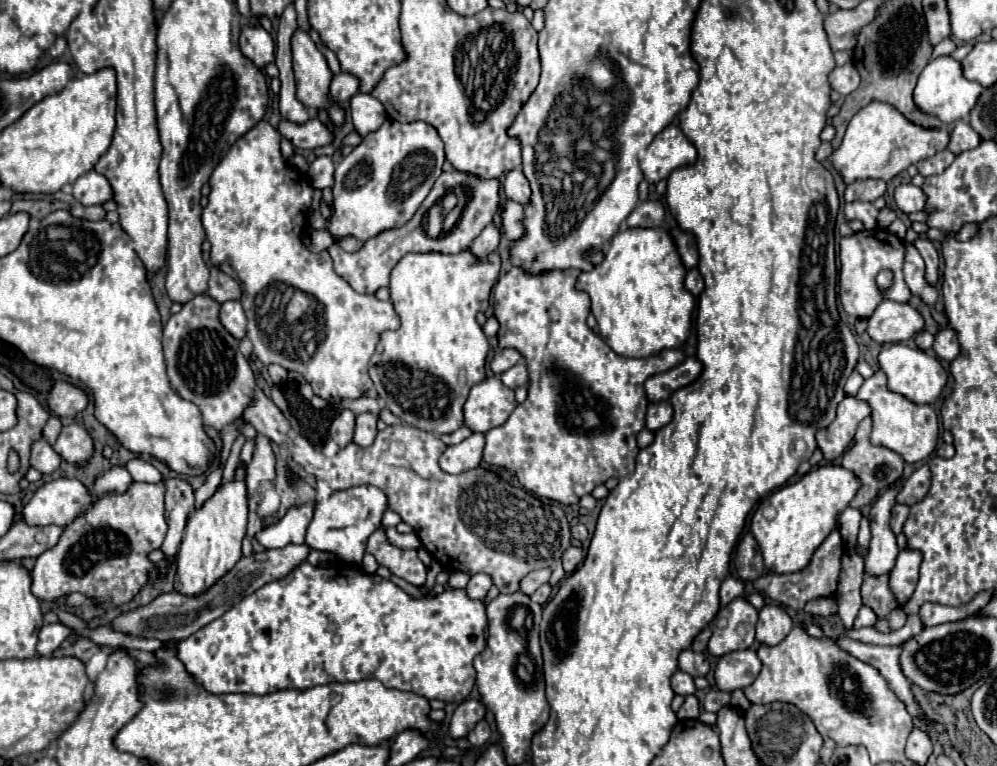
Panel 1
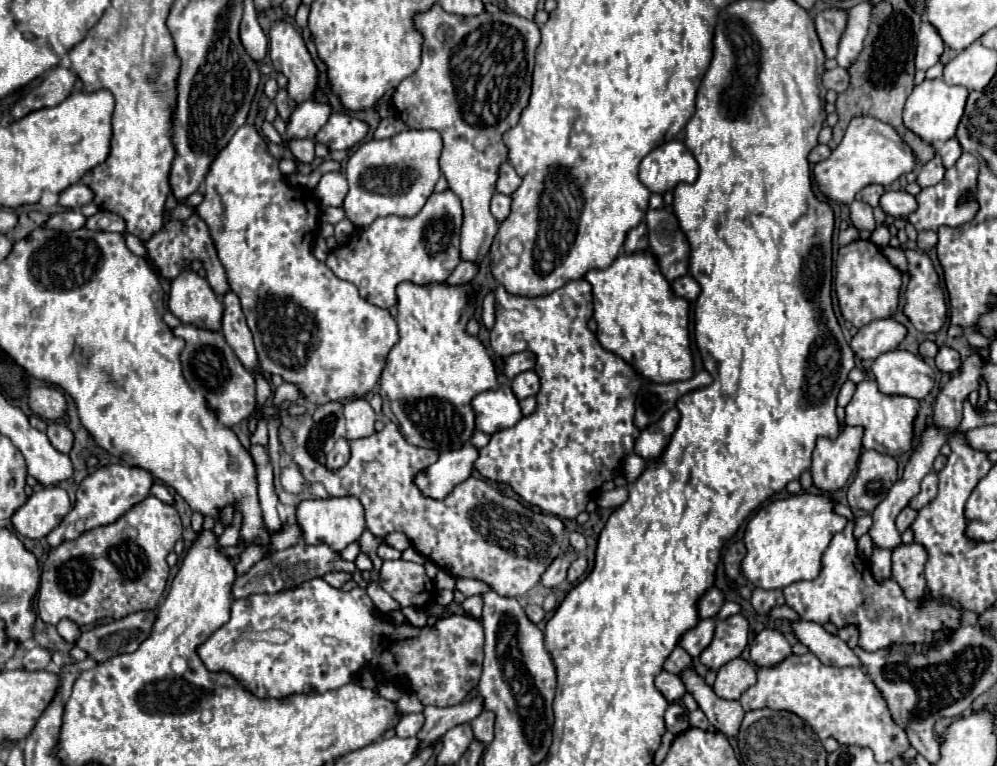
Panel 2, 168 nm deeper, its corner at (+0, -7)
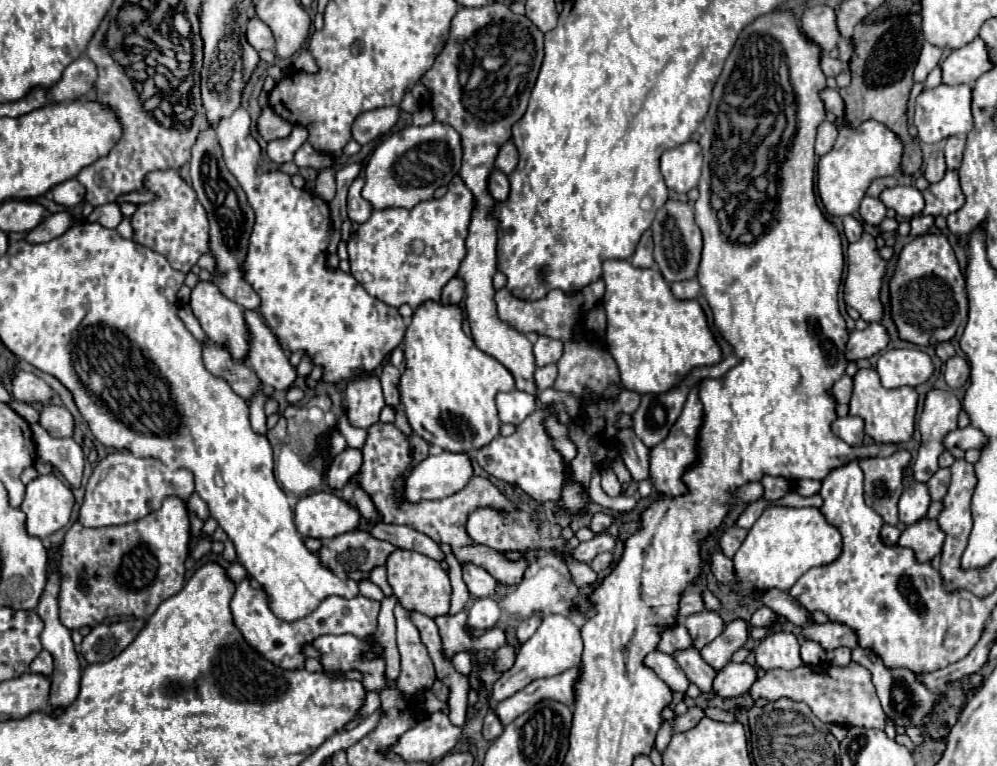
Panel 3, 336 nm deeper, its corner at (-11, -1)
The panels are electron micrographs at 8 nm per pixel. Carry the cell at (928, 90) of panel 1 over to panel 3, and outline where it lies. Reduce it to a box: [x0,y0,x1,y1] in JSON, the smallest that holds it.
[913,85,971,143]

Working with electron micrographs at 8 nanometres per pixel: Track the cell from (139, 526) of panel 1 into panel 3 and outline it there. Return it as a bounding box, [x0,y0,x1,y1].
[59,497,189,629]

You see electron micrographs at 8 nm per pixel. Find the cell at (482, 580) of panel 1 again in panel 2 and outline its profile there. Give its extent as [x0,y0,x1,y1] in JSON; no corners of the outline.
[462,595,482,619]

